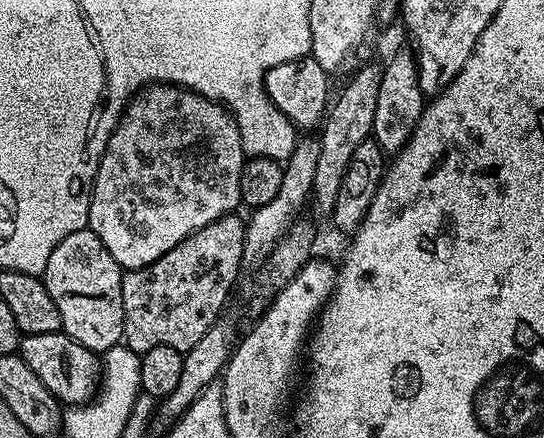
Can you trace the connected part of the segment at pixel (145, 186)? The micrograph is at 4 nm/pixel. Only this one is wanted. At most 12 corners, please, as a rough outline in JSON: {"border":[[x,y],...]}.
{"border":[[130,98],[88,229],[141,270],[242,205],[221,103]]}

